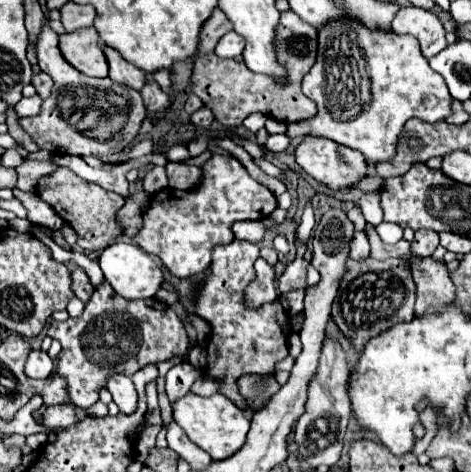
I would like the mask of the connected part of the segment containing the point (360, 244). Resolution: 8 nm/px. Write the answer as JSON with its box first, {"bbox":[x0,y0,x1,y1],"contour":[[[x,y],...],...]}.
{"bbox":[349,231,369,259],"contour":[[[363,231],[355,233],[353,239],[351,239],[351,251],[349,251],[349,257],[351,259],[367,259],[369,257],[369,241],[365,237]]]}

